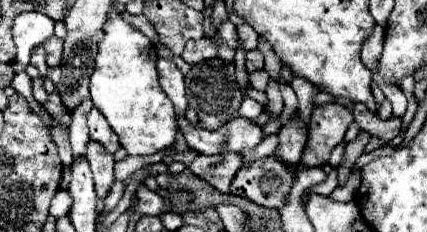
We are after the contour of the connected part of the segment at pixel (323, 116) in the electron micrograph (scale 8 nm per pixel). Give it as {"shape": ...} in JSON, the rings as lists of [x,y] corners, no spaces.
{"shape":[[[325,104],[313,108],[307,128],[307,144],[301,156],[301,166],[323,168],[329,162],[333,148],[343,142],[343,136],[351,122],[351,110],[341,108],[339,104]]]}

